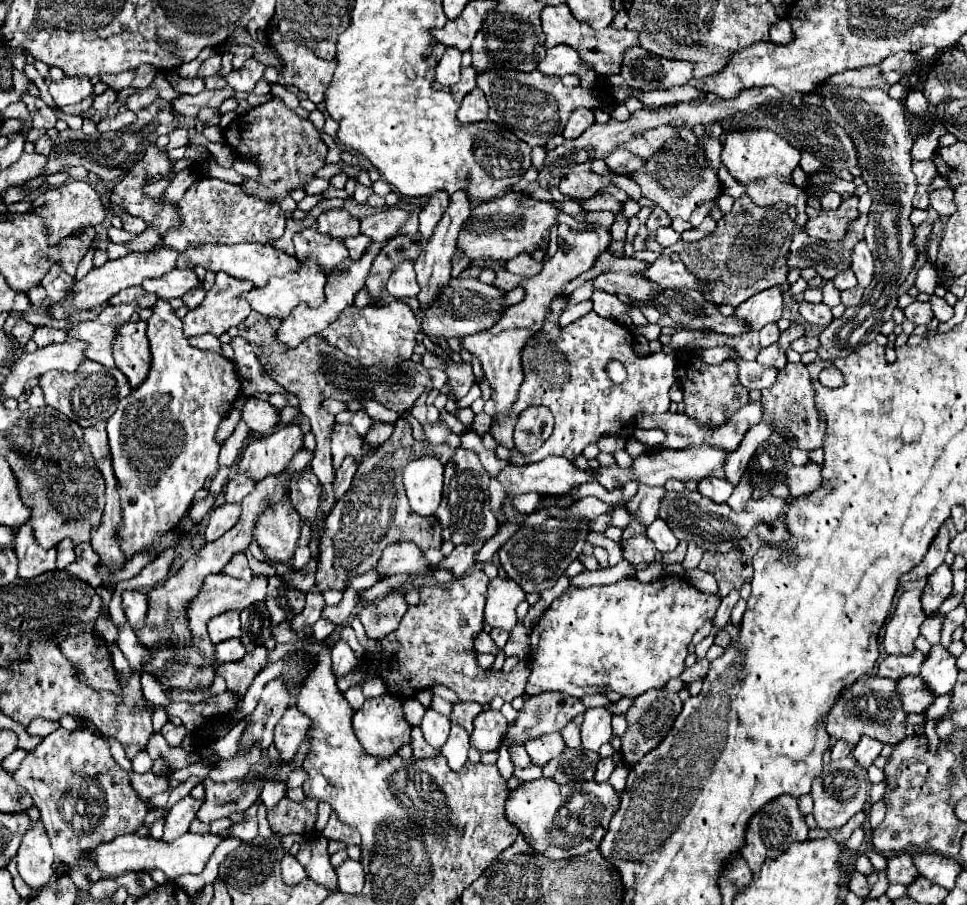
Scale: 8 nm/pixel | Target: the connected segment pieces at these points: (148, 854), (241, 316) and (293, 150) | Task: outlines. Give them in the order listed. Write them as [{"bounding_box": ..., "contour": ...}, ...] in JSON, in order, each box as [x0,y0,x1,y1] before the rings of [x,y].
[{"bounding_box":[93,833,225,879],"contour":[[[135,833],[129,835],[121,835],[115,837],[113,841],[99,845],[93,851],[93,859],[99,865],[103,877],[121,877],[127,871],[151,871],[151,869],[161,869],[169,879],[175,879],[179,875],[185,873],[201,873],[211,857],[211,853],[215,851],[215,847],[225,841],[225,837],[221,835],[213,835],[213,833],[185,833],[179,839],[165,843],[165,841],[157,841],[153,837],[139,837]]]},{"bounding_box":[183,273,255,337],"contour":[[[217,273],[215,285],[213,285],[211,291],[207,291],[203,303],[183,317],[183,333],[185,333],[185,337],[205,335],[205,333],[211,333],[211,335],[219,337],[229,327],[239,325],[241,321],[245,321],[249,317],[249,313],[251,313],[251,305],[243,299],[243,293],[253,289],[253,287],[255,285],[251,281],[237,281],[235,277],[229,277],[227,273]]]},{"bounding_box":[223,97,327,201],"contour":[[[273,97],[267,103],[253,107],[251,111],[237,115],[235,121],[223,131],[225,143],[239,159],[251,159],[259,167],[259,179],[245,179],[241,187],[245,193],[261,197],[261,201],[281,201],[289,197],[297,187],[303,189],[315,179],[315,171],[325,165],[327,145],[321,141],[311,121],[299,119],[283,99]]]}]

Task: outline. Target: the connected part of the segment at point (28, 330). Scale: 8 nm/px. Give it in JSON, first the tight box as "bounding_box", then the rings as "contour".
{"bounding_box":[11,319,37,347],"contour":[[[19,319],[19,321],[17,321],[17,325],[15,325],[15,327],[13,327],[13,331],[11,331],[11,337],[15,337],[17,345],[21,347],[21,345],[25,345],[25,343],[31,339],[31,333],[33,333],[35,329],[37,329],[37,327],[35,327],[35,325],[31,325],[29,321]]]}

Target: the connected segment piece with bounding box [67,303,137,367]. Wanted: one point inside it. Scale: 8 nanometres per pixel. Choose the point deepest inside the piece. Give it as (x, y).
(99, 333)

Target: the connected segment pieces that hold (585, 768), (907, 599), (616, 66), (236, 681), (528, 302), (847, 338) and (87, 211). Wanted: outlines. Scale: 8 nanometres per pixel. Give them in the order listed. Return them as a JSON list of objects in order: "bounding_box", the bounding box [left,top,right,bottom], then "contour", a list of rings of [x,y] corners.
[{"bounding_box":[543,749,601,783],"contour":[[[565,749],[561,757],[555,757],[543,767],[543,777],[557,783],[589,781],[593,779],[597,761],[601,761],[599,753],[585,753],[585,749]]]},{"bounding_box":[883,591,925,655],"contour":[[[905,591],[895,607],[895,613],[891,615],[885,637],[883,637],[883,649],[887,655],[911,655],[915,651],[915,639],[919,637],[921,623],[925,621],[923,609],[921,609],[921,591]]]},{"bounding_box":[541,3,639,77],"contour":[[[567,3],[563,5],[555,5],[555,7],[545,7],[541,13],[541,23],[543,23],[543,33],[545,33],[545,45],[547,47],[555,47],[559,43],[571,45],[575,47],[581,57],[595,69],[597,75],[601,77],[609,77],[609,73],[617,75],[621,73],[621,63],[623,63],[623,55],[629,47],[639,45],[639,37],[637,31],[629,31],[629,29],[613,29],[613,27],[605,27],[601,31],[595,31],[593,27],[577,21],[573,17],[573,13],[569,13]]]},{"bounding_box":[215,647,269,709],"contour":[[[257,647],[257,649],[253,649],[253,651],[249,651],[241,661],[237,661],[237,663],[229,663],[229,665],[215,665],[216,675],[221,675],[225,681],[227,681],[227,691],[231,691],[233,695],[235,695],[235,691],[239,691],[237,693],[237,697],[239,697],[239,701],[237,701],[237,709],[241,707],[241,701],[243,701],[243,695],[247,693],[247,689],[249,689],[249,685],[251,685],[251,681],[255,679],[255,675],[263,669],[263,667],[267,667],[267,655],[269,655],[269,651],[265,649],[265,647]]]},{"bounding_box":[461,225,611,417],"contour":[[[567,225],[559,227],[559,235],[565,239],[565,247],[561,247],[551,259],[547,259],[543,263],[541,273],[527,277],[525,283],[521,285],[525,289],[525,297],[523,301],[519,301],[517,305],[511,305],[503,317],[487,331],[477,333],[477,335],[469,335],[469,337],[461,337],[461,345],[473,353],[481,365],[483,371],[491,383],[493,389],[493,399],[497,403],[497,417],[505,417],[507,411],[511,409],[511,403],[515,401],[517,393],[519,393],[519,385],[523,383],[523,369],[521,369],[521,353],[523,347],[527,345],[527,341],[539,333],[541,325],[545,323],[545,313],[549,311],[549,305],[553,303],[553,299],[563,295],[563,287],[573,281],[575,277],[579,277],[581,273],[589,271],[595,265],[595,259],[601,251],[605,251],[611,243],[611,233],[603,227],[595,227],[589,233],[579,233],[579,235],[571,235]]]},{"bounding_box":[817,85,917,359],"contour":[[[829,85],[823,101],[823,107],[829,109],[835,121],[845,129],[845,133],[849,133],[849,137],[853,137],[853,143],[857,145],[857,167],[861,169],[861,177],[865,179],[865,185],[873,195],[869,223],[865,227],[865,241],[875,257],[873,285],[865,287],[863,303],[845,309],[845,313],[841,315],[845,319],[833,319],[829,327],[819,335],[821,347],[817,349],[817,353],[827,359],[827,355],[847,357],[857,349],[857,343],[851,343],[851,337],[867,337],[873,325],[891,319],[893,309],[897,307],[899,287],[911,273],[917,259],[917,249],[911,245],[911,241],[915,239],[915,229],[909,221],[917,181],[911,173],[913,135],[907,129],[905,107],[901,101],[891,99],[881,89],[861,91],[857,87],[849,89],[847,85]]]},{"bounding_box":[33,181,105,243],"contour":[[[71,181],[69,185],[61,185],[57,189],[43,191],[37,199],[33,199],[33,209],[39,213],[49,227],[49,243],[57,243],[67,237],[73,229],[83,225],[99,225],[105,221],[105,211],[97,211],[97,191],[89,181]]]}]

